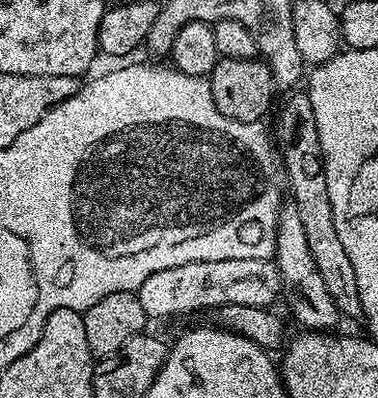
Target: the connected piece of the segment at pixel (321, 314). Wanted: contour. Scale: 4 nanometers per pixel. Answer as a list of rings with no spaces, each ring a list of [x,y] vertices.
[[[290,201],[284,202],[279,209],[279,220],[275,230],[275,267],[279,270],[279,281],[282,294],[287,295],[287,307],[291,315],[300,323],[300,328],[309,331],[330,332],[341,316],[333,297],[329,297],[329,289],[325,289],[325,281],[321,272],[313,262],[313,253],[309,253],[309,244],[305,237],[305,228],[301,225],[301,217],[297,214],[297,205]]]

